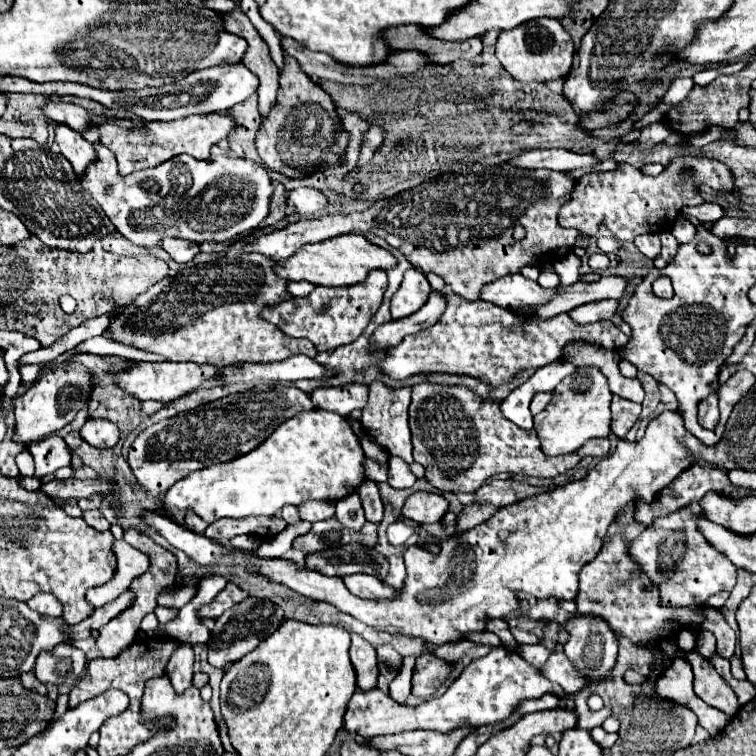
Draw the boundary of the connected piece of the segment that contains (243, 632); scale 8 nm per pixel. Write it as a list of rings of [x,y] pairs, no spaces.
[[[247,597],[243,603],[235,605],[233,609],[225,611],[219,619],[215,619],[209,639],[209,663],[213,667],[223,669],[231,661],[241,659],[243,655],[253,651],[265,637],[269,637],[269,633],[273,633],[273,629],[277,629],[283,623],[283,617],[285,615],[281,605],[263,597]]]

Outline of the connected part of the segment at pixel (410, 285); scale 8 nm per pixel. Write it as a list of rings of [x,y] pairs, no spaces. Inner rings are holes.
[[[409,269],[403,277],[399,291],[391,299],[391,317],[403,319],[417,309],[421,309],[431,293],[431,285],[427,283],[425,275],[417,269]]]

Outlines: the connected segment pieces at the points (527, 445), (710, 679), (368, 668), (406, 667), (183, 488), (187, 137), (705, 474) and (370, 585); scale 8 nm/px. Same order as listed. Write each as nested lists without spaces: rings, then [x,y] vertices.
[[[419,383],[411,391],[409,427],[413,435],[413,457],[425,465],[427,481],[439,491],[477,491],[485,479],[499,473],[529,475],[529,477],[557,477],[573,469],[583,457],[605,457],[609,453],[609,439],[593,439],[579,449],[577,455],[545,457],[535,429],[521,429],[499,411],[493,401],[483,401],[467,387]]]
[[[683,651],[683,659],[687,659],[695,673],[695,693],[709,703],[711,707],[723,711],[727,717],[733,717],[739,709],[739,701],[733,689],[717,675],[713,665],[701,657],[697,651]]]
[[[351,633],[351,661],[355,665],[357,671],[357,683],[359,683],[359,691],[369,691],[377,687],[377,677],[379,677],[379,667],[377,667],[377,657],[375,657],[375,649],[363,641],[359,635]]]
[[[405,657],[403,659],[403,667],[397,673],[397,677],[389,683],[389,697],[393,697],[393,701],[397,703],[405,703],[407,697],[411,695],[411,673],[413,673],[413,665],[415,665],[417,657]]]
[[[321,409],[301,411],[245,457],[199,469],[171,485],[163,507],[173,521],[183,525],[189,509],[213,523],[219,517],[279,515],[285,505],[301,505],[309,499],[339,501],[367,479],[363,459],[365,453],[345,417]]]
[[[227,113],[189,115],[185,119],[171,122],[145,121],[145,126],[141,122],[132,122],[130,119],[109,120],[108,122],[97,125],[97,129],[101,135],[101,142],[105,143],[109,151],[113,151],[121,175],[129,175],[139,169],[155,167],[181,153],[189,153],[195,159],[209,159],[211,145],[219,143],[221,139],[227,139],[235,131],[235,119]]]
[[[693,465],[673,485],[663,489],[663,493],[657,497],[653,503],[637,501],[635,505],[635,519],[643,525],[651,525],[657,517],[665,517],[693,501],[699,501],[705,493],[709,491],[719,491],[729,495],[733,491],[733,485],[727,476],[727,473],[717,467],[703,467]]]
[[[347,575],[345,585],[349,591],[353,591],[357,597],[363,599],[389,599],[397,597],[401,591],[387,585],[385,581],[379,581],[375,575]]]

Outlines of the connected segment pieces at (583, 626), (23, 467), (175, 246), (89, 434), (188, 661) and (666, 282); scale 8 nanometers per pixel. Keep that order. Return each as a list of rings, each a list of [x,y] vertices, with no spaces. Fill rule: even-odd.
[[[589,615],[571,617],[567,623],[567,631],[571,637],[565,643],[565,655],[569,657],[569,661],[573,661],[573,667],[585,679],[585,687],[591,689],[607,681],[613,673],[617,659],[617,635],[609,629],[609,625],[601,617],[589,617]]]
[[[23,447],[23,451],[17,455],[17,467],[21,475],[31,477],[33,475],[33,455],[29,453],[29,447]]]
[[[165,239],[161,247],[177,261],[177,263],[189,263],[197,253],[199,245],[197,243],[187,243],[183,239]]]
[[[91,417],[81,427],[81,437],[93,447],[113,447],[119,441],[119,429],[107,419]]]
[[[181,645],[167,665],[167,677],[175,689],[175,693],[183,693],[191,687],[193,679],[193,649],[189,645]]]
[[[660,276],[654,281],[654,293],[661,298],[671,298],[674,290],[671,281],[666,276]]]

